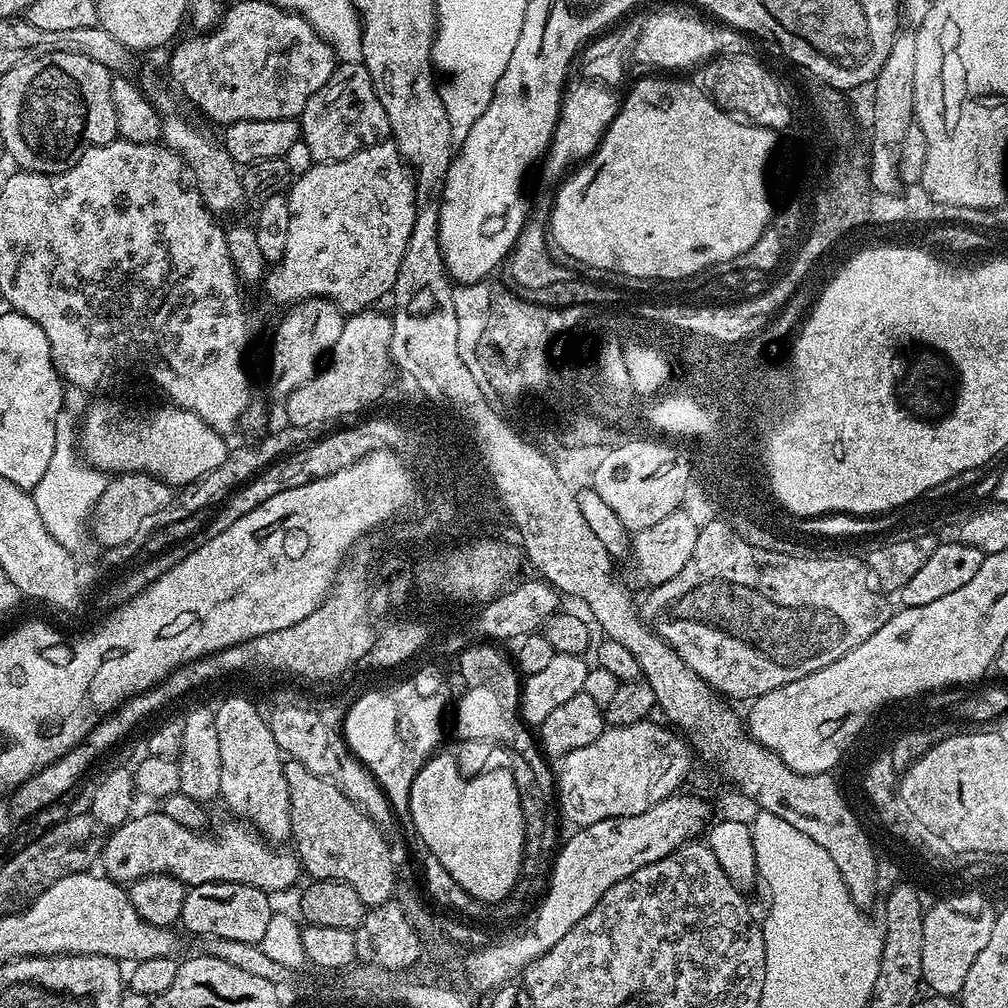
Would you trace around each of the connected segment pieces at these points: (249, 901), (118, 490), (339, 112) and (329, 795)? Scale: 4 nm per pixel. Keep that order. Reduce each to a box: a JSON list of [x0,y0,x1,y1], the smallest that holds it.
[[181,882,274,945],[90,472,174,548],[298,62,388,164],[284,760,397,906]]

